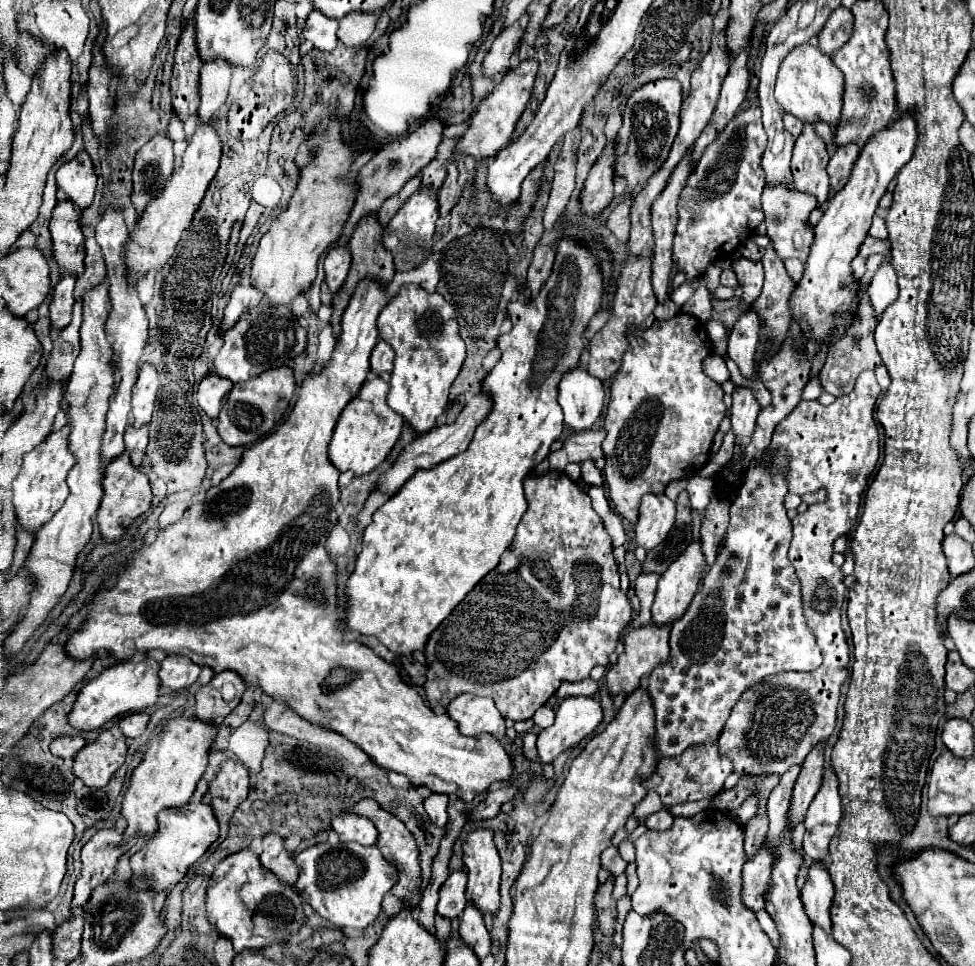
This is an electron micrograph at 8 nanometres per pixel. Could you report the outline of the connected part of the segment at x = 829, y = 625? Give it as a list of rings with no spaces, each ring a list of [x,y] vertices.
[[[862,371],[852,393],[838,397],[828,407],[800,401],[774,429],[768,455],[778,447],[786,447],[790,455],[794,455],[790,459],[788,475],[790,493],[804,495],[820,487],[826,487],[828,491],[824,503],[810,505],[792,519],[794,539],[788,551],[788,559],[802,585],[806,625],[810,625],[824,661],[810,673],[786,671],[782,675],[768,675],[762,683],[744,691],[736,701],[718,739],[718,749],[720,755],[732,761],[734,773],[740,779],[748,775],[784,775],[790,767],[804,763],[814,743],[834,733],[840,689],[848,677],[850,647],[840,625],[840,607],[846,599],[844,573],[832,563],[832,545],[838,537],[848,535],[856,527],[862,493],[878,463],[880,435],[874,421],[874,409],[880,391],[874,371]]]

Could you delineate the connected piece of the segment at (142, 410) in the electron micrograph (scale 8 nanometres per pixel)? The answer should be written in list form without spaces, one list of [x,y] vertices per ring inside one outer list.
[[[144,363],[138,373],[138,381],[132,391],[132,425],[140,427],[150,423],[160,389],[160,377],[154,365]]]

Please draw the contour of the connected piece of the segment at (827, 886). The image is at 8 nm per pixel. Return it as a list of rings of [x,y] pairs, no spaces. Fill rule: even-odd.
[[[810,865],[810,873],[806,879],[806,885],[800,891],[800,897],[810,921],[816,927],[822,927],[824,933],[830,933],[832,931],[830,905],[834,897],[834,885],[826,867]]]

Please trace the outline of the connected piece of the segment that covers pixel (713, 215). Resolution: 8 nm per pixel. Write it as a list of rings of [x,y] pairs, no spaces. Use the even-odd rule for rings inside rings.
[[[750,107],[734,115],[732,123],[712,143],[698,167],[688,177],[688,183],[678,201],[678,225],[674,237],[674,263],[678,271],[686,271],[688,279],[704,275],[706,265],[728,259],[764,221],[760,197],[766,177],[760,165],[766,149],[766,131],[758,107]]]

